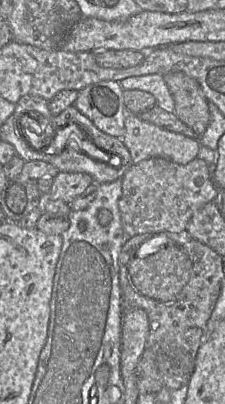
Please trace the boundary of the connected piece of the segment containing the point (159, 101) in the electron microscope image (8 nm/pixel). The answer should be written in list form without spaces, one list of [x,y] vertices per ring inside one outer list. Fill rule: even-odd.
[[[146,74],[131,76],[119,81],[123,90],[142,90],[149,92],[156,99],[156,104],[161,108],[174,112],[174,100],[161,74]]]

